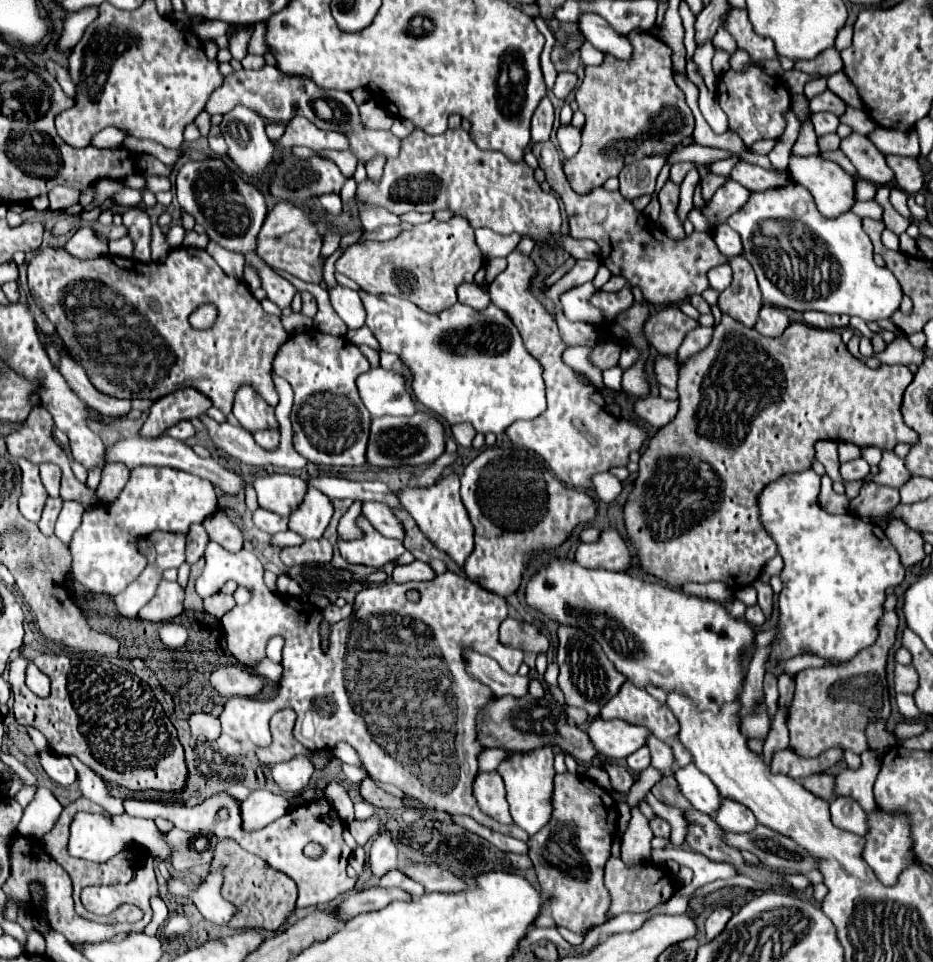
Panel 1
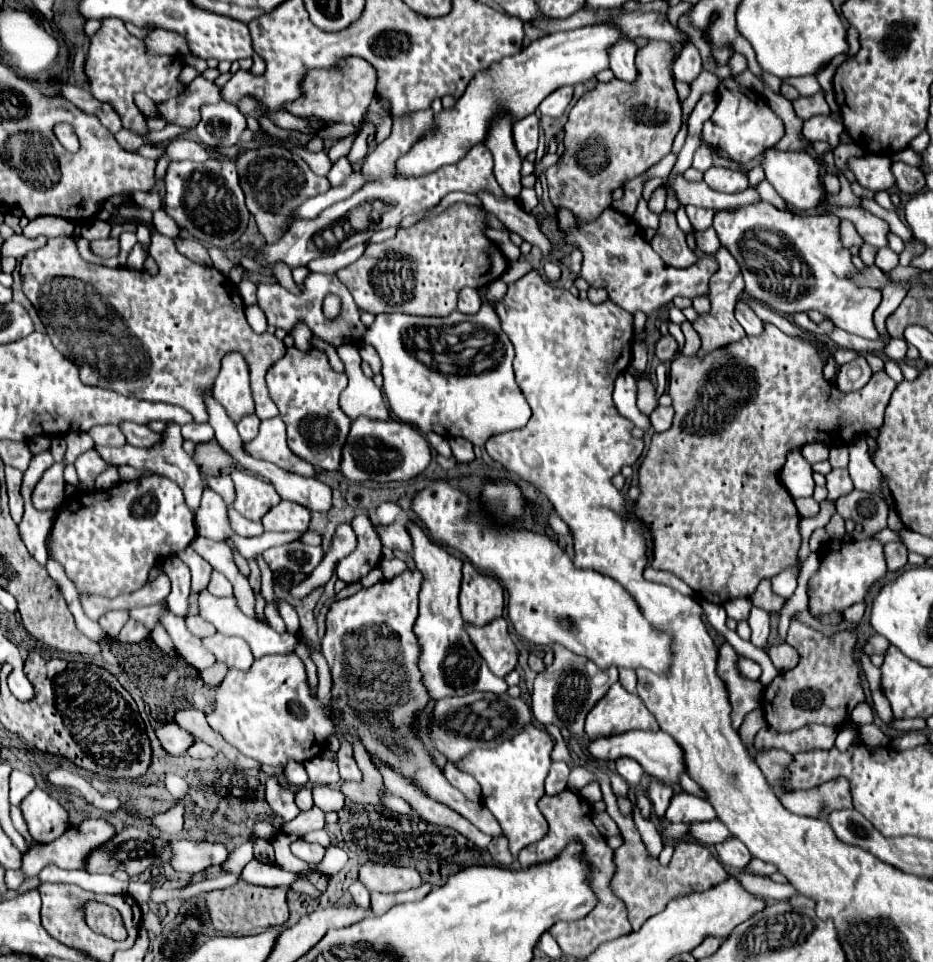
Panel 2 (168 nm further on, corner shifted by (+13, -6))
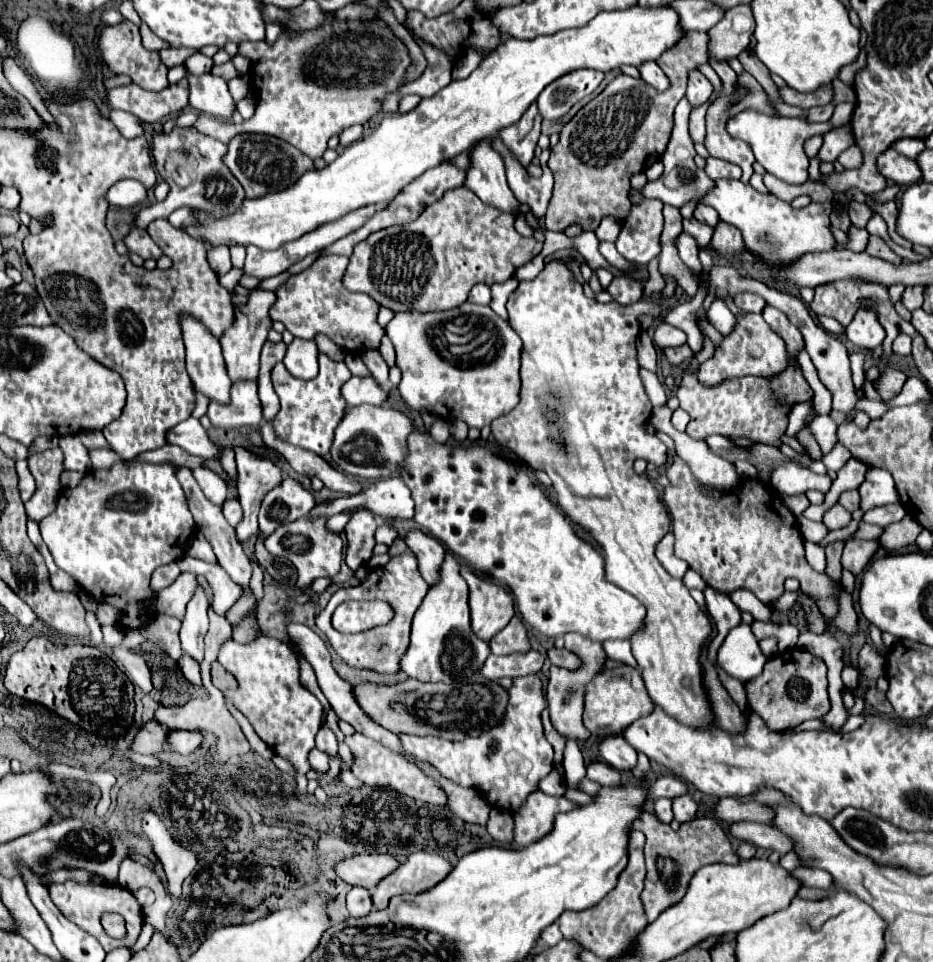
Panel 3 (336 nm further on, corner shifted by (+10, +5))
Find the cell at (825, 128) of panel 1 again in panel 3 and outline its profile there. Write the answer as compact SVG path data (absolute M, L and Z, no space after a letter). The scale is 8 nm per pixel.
M828 104L828 106L816 106L816 108L810 108L808 110L808 122L828 122L832 118L832 112L834 112L834 104Z

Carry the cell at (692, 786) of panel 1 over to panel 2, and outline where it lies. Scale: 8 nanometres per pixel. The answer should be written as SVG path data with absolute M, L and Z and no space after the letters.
M679 793L671 799L671 805L665 813L665 819L671 823L697 823L697 821L713 821L715 809L709 801L699 799L689 793Z

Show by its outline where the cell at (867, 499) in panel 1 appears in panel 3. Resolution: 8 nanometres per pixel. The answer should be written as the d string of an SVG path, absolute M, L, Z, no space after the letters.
M848 490L848 492L842 492L842 496L840 496L840 504L846 508L846 510L850 510L850 512L854 512L854 510L858 510L858 506L860 506L860 492L858 490Z

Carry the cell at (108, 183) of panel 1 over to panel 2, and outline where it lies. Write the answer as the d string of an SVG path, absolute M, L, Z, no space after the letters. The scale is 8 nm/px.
M137 191L137 193L131 193L131 199L133 199L137 205L141 205L141 207L145 207L145 209L149 209L149 211L161 209L161 197L159 197L157 191L147 191L147 193Z

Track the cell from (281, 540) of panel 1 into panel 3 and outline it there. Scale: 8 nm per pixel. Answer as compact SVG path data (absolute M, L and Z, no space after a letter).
M336 514L336 516L332 516L332 518L328 520L328 530L340 534L340 532L344 530L344 526L346 526L348 520L350 520L350 514Z

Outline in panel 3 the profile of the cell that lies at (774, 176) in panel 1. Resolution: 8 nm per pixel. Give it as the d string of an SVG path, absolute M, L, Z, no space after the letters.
M708 158L704 170L712 180L720 180L720 178L734 178L736 180L742 176L742 172L736 164L730 164L730 162L724 162L718 158Z

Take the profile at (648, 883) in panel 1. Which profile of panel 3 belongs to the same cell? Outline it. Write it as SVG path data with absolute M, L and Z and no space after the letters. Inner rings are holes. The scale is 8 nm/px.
M642 810L632 826L638 828L640 832L644 832L644 836L646 836L644 856L646 856L648 874L646 874L646 882L644 882L644 890L642 890L642 906L644 906L648 922L656 920L660 912L664 912L666 908L676 904L686 894L688 882L698 868L708 866L708 864L718 864L718 862L722 862L722 864L738 862L738 856L732 850L728 832L722 828L720 822L716 822L712 818L696 818L690 822L684 822L680 826L680 830L674 832L668 824L660 824L654 814L650 814L648 810ZM664 860L672 862L670 872L664 872L664 868L662 868Z

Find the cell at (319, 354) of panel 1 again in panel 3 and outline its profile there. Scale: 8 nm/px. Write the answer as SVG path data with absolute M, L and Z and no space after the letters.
M324 354L318 356L318 362L320 362L320 372L312 380L294 378L282 362L272 368L272 384L276 394L280 396L280 406L282 406L278 416L274 418L274 428L278 436L284 438L286 442L312 450L320 456L328 456L334 430L346 412L346 404L340 394L340 388L352 374L342 362L328 360L328 356Z

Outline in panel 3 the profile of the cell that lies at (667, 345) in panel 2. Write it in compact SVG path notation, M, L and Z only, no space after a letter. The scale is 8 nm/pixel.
M688 344L672 346L672 348L664 348L664 354L666 354L666 358L670 360L672 366L680 366L680 364L684 364L686 360L690 360L690 358L694 356L694 352L690 350Z

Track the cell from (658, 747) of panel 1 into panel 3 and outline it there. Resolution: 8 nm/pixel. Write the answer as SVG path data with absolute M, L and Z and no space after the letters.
M660 798L654 802L654 812L656 812L656 818L664 824L670 824L672 822L672 808L670 808L670 798Z

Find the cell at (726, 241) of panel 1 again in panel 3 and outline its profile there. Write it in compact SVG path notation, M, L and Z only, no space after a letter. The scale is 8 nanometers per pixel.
M696 218L684 220L682 224L684 224L686 232L692 234L692 236L696 238L696 242L698 242L700 248L706 248L706 246L710 244L710 240L712 240L712 232L714 232L712 226L708 226L708 224L704 224L704 222L698 222Z

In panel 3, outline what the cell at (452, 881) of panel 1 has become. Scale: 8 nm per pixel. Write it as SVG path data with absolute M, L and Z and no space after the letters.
M362 854L340 862L336 866L336 874L352 886L364 886L374 892L376 884L398 866L400 862L392 854Z

